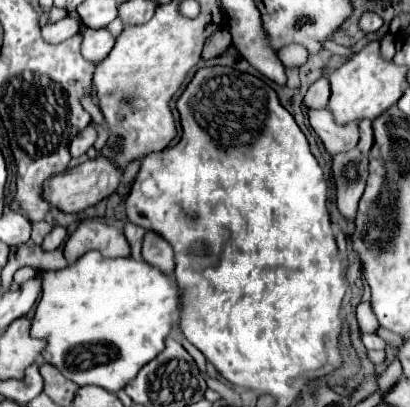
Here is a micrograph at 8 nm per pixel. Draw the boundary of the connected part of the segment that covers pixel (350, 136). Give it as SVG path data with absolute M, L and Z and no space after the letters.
M309 109L309 121L329 155L349 151L359 141L359 121L337 125L329 109Z

